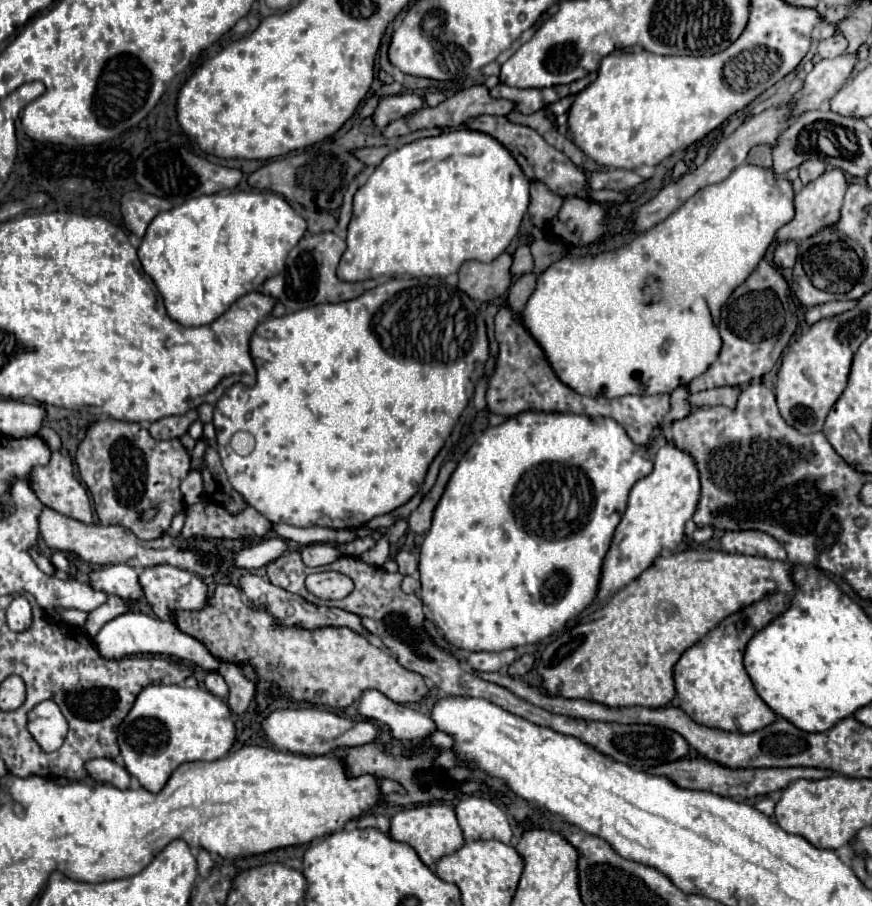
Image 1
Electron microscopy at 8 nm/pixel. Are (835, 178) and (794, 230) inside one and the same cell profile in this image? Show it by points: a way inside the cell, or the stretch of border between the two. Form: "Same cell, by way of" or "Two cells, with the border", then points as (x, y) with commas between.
Same cell, by way of (803, 220)

